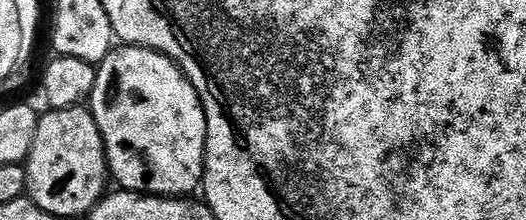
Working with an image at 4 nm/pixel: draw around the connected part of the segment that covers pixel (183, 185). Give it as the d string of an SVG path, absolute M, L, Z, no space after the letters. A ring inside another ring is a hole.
M165 58L162 61L162 96L136 96L136 102L120 102L120 116L118 116L118 128L100 128L100 136L104 140L104 148L106 149L106 164L108 167L108 174L111 179L114 178L119 182L121 189L123 191L129 192L131 194L153 194L156 198L181 198L183 196L193 195L193 190L197 191L202 185L202 169L206 166L206 117L204 116L204 108L202 107L202 101L200 96L196 92L196 88L191 84L188 79L186 79L186 74L182 71L176 63L174 63L171 58Z

